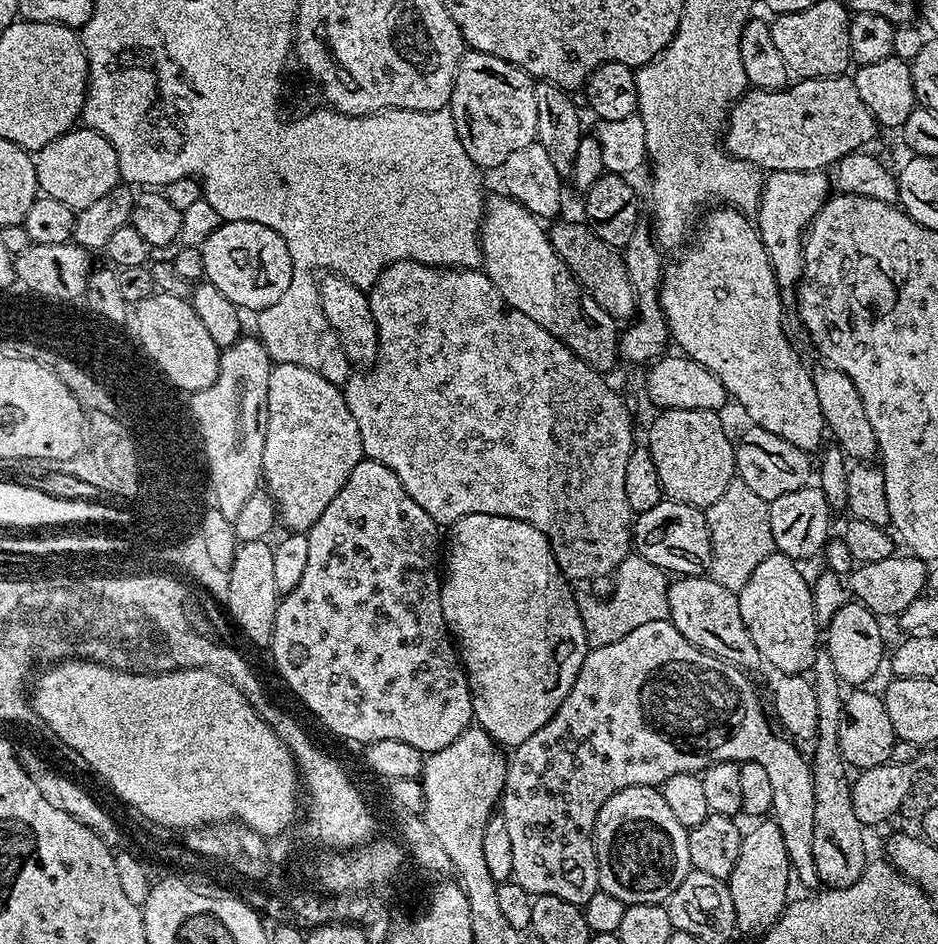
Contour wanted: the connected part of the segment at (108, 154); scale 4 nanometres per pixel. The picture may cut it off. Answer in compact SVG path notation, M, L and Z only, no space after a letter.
M73 127L71 132L54 138L54 142L46 142L46 146L35 153L34 159L37 189L43 195L58 198L58 202L66 202L66 206L73 210L91 206L121 183L118 154L114 154L114 146L93 128Z

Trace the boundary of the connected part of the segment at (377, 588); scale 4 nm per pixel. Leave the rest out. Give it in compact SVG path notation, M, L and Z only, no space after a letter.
M362 458L358 466L348 476L348 481L338 490L334 502L322 510L322 514L312 527L308 529L308 549L306 550L306 566L302 576L290 591L279 597L274 614L273 632L276 633L277 663L274 672L288 683L288 688L333 732L344 740L353 740L357 746L370 742L382 742L382 738L391 741L407 742L425 754L442 750L442 746L450 746L458 734L462 734L473 723L472 695L468 689L468 674L464 671L453 637L448 631L442 614L440 601L440 581L438 575L438 557L442 552L442 532L436 520L406 494L402 482L382 462Z

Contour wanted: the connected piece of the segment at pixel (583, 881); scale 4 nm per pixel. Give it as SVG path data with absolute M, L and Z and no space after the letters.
M669 619L646 622L646 626L630 630L630 634L626 634L626 638L618 638L618 642L592 648L574 678L570 694L566 694L554 718L550 718L538 734L530 734L526 742L511 749L508 756L504 795L498 808L510 834L510 851L514 854L512 880L515 884L533 897L553 896L583 906L590 902L590 894L600 887L594 847L596 815L614 793L630 786L662 786L674 778L674 774L699 774L718 762L739 765L758 762L758 766L766 769L774 790L771 815L781 831L786 854L791 860L791 871L808 890L819 889L820 875L818 866L814 866L812 853L812 765L805 753L803 756L796 749L799 747L774 727L748 676L745 669L692 645Z

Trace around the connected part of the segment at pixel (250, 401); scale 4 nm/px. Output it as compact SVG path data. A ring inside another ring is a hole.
M241 335L220 353L220 380L208 392L197 394L194 410L206 438L206 450L212 466L212 482L223 516L235 521L246 498L259 487L262 473L262 448L265 446L265 414L268 407L268 383L274 361L268 357L259 339Z

